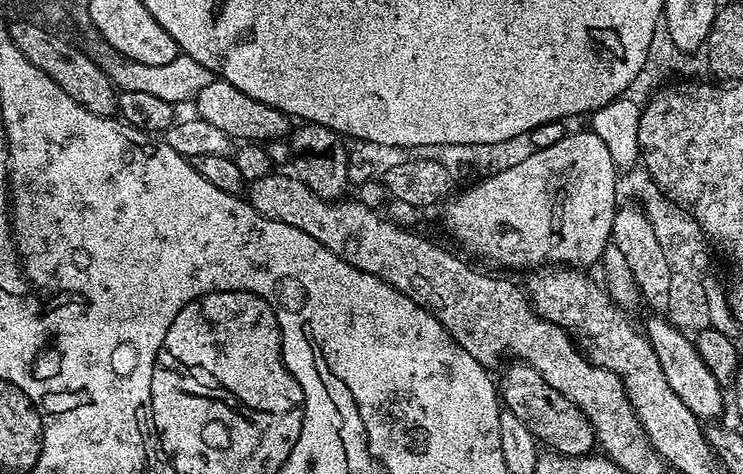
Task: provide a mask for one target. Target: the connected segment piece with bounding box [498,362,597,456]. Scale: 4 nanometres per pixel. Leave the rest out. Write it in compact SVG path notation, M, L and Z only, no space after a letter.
M512 362L507 365L504 377L498 380L498 395L503 407L530 430L530 434L545 449L562 456L586 456L597 447L596 435L582 410L570 402L542 374L538 374L526 362Z

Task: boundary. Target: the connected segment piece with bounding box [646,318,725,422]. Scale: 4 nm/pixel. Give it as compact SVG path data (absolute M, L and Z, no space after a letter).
M652 318L646 327L646 335L652 343L654 354L658 354L658 362L662 366L662 374L666 374L666 382L670 382L670 390L686 402L689 410L701 422L716 422L724 412L725 389L710 374L706 362L696 353L695 343L680 329L675 328L666 318Z

